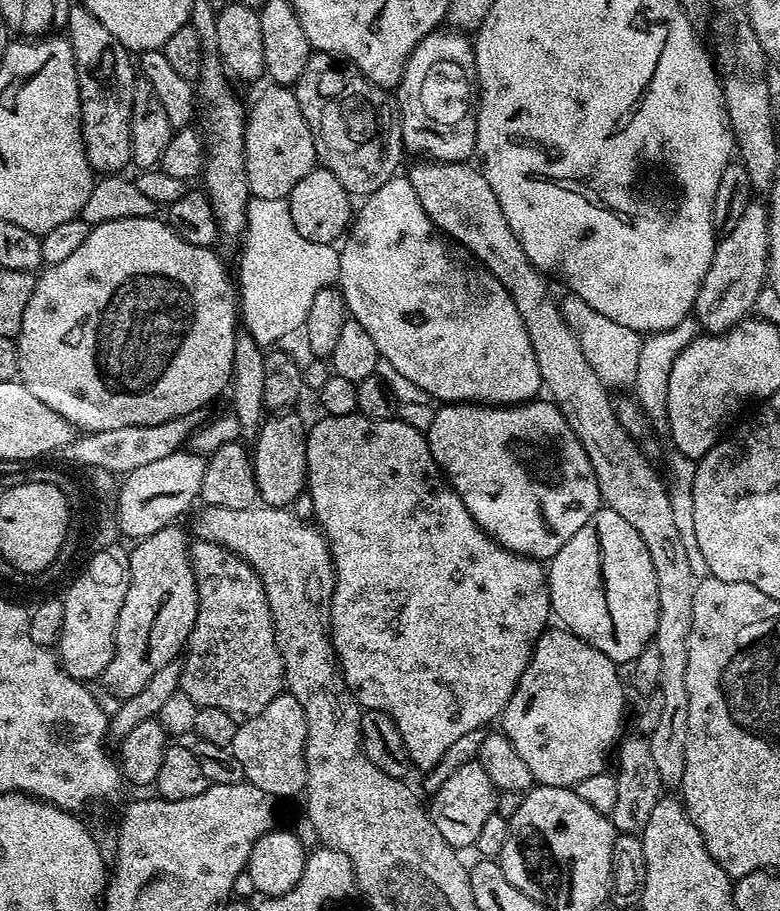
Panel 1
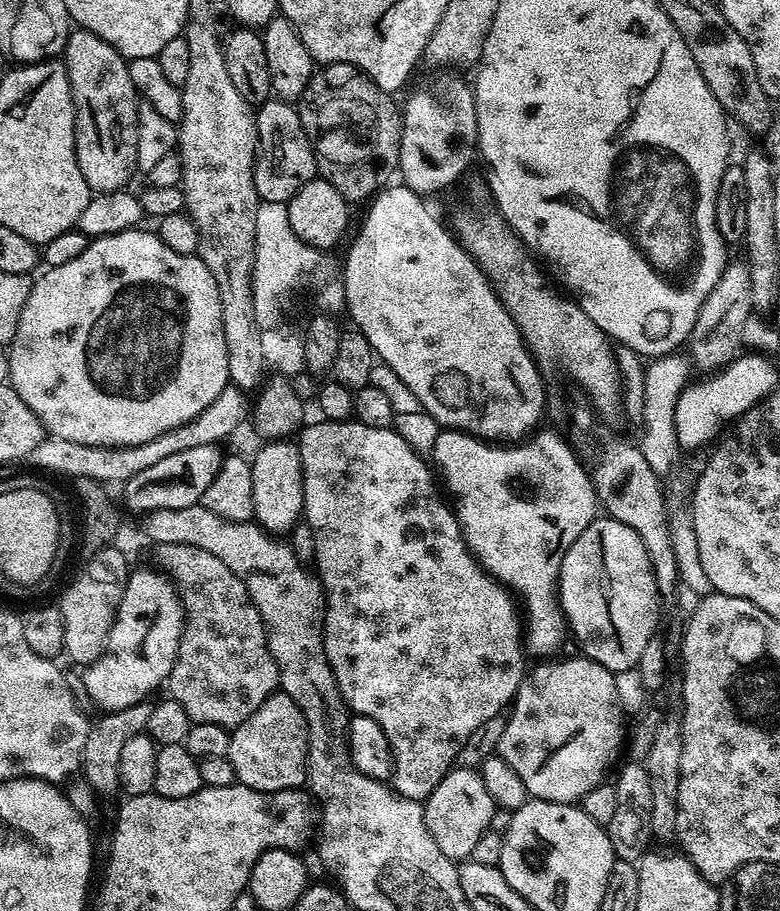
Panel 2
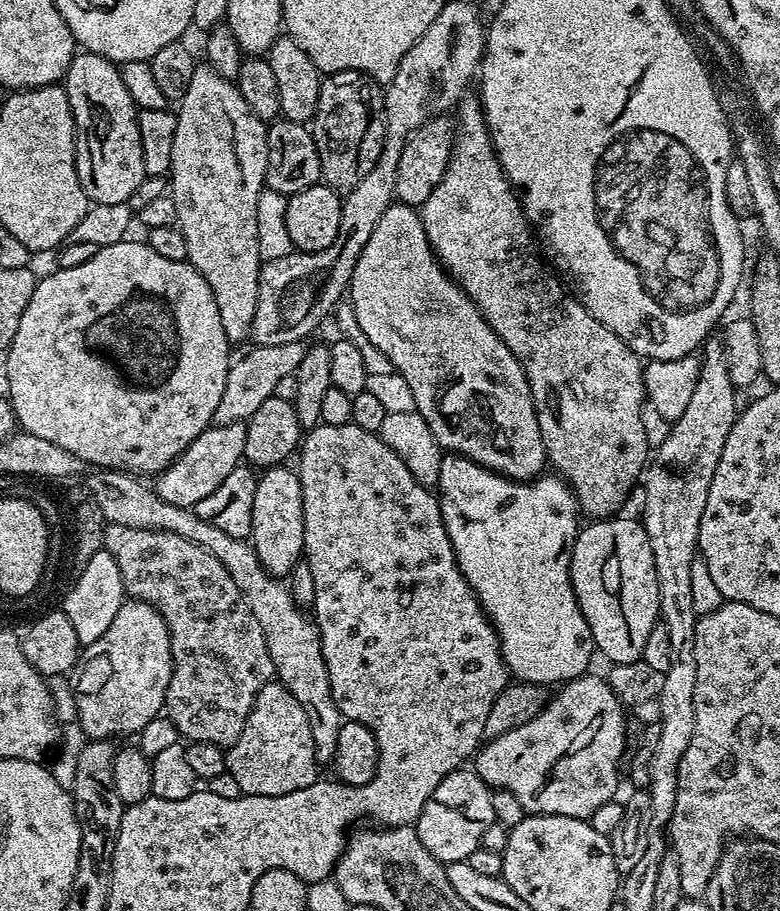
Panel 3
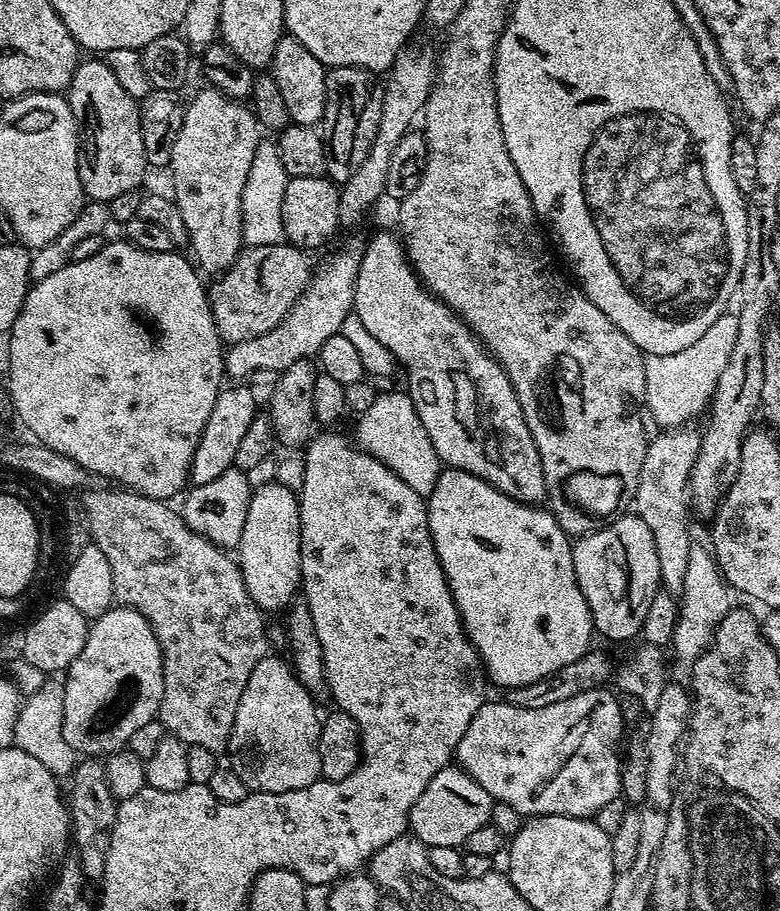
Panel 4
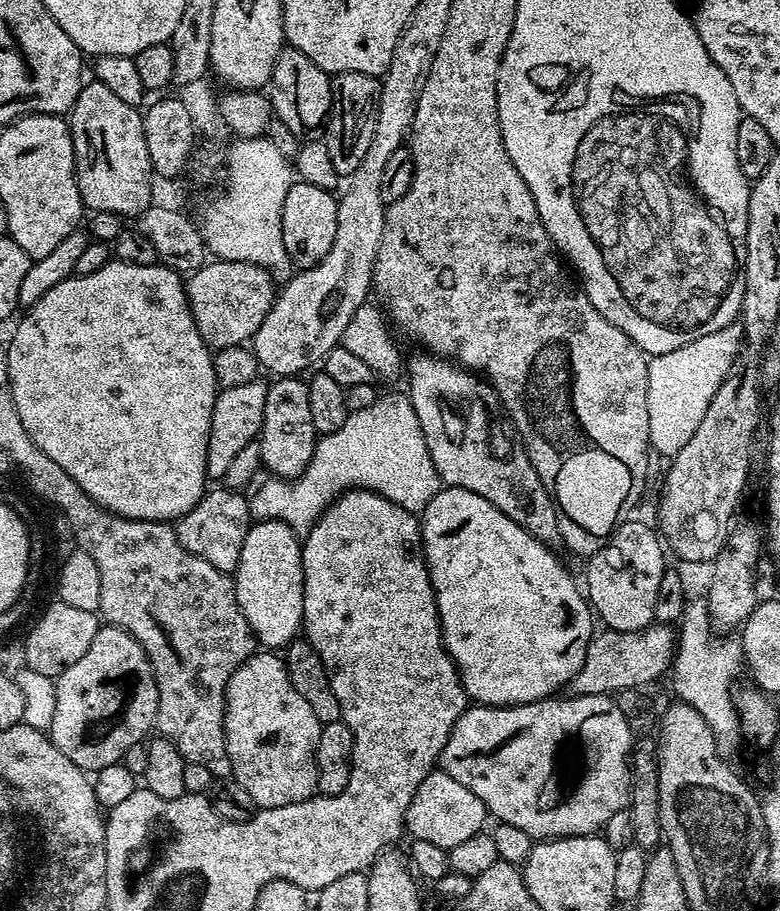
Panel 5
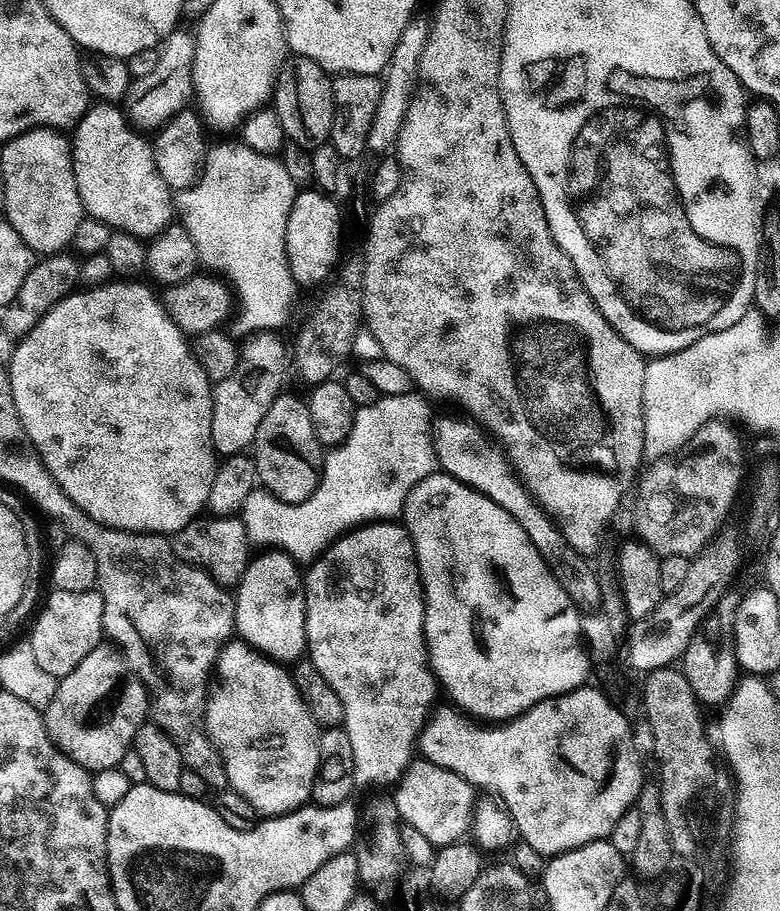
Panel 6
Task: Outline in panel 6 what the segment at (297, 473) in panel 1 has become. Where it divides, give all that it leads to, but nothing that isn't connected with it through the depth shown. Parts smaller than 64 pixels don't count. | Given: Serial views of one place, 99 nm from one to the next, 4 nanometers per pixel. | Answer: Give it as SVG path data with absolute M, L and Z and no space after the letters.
M264 550L261 556L253 555L248 561L240 583L235 585L234 599L236 601L236 632L245 644L264 653L269 660L277 662L295 662L305 655L308 647L306 634L306 602L304 601L304 577L297 561L286 552L279 550Z

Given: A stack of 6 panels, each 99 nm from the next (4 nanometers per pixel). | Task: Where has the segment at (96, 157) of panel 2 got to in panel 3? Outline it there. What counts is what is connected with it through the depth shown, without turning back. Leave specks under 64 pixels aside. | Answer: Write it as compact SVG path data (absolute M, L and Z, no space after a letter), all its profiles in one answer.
M77 51L63 78L62 87L68 95L72 121L76 124L76 173L78 182L82 182L82 190L93 205L128 202L145 175L142 138L138 134L138 109L126 91L119 67L93 52Z

